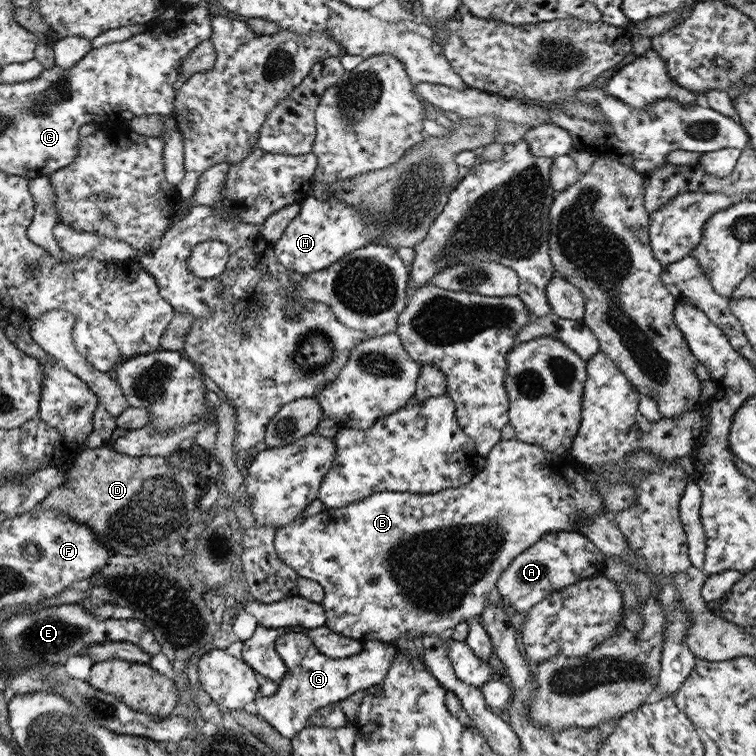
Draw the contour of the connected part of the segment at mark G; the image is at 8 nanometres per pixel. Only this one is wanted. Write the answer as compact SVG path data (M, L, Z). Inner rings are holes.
M294 631L278 637L275 649L278 657L286 664L288 672L278 684L278 692L274 696L268 698L258 696L254 702L257 708L256 714L280 735L291 739L310 727L310 718L319 708L334 702L340 703L364 690L380 685L394 663L398 648L394 643L382 641L362 643L363 647L358 654L336 660L322 654L310 638L300 632Z

